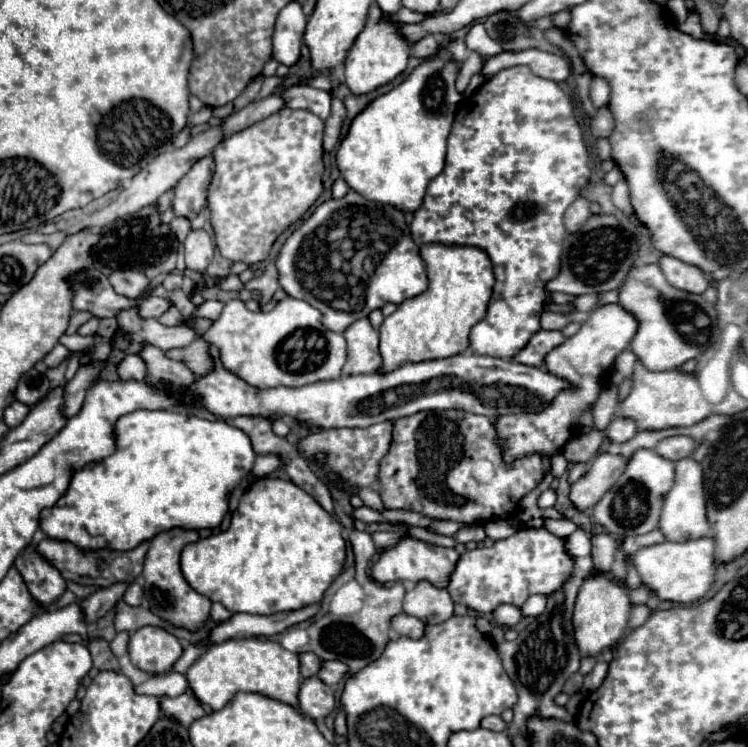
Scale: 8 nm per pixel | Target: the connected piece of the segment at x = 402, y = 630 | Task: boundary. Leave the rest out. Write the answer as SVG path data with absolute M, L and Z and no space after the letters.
M406 613L394 615L390 625L398 635L406 635L406 637L412 637L412 639L420 639L422 633L424 633L424 621L416 619L412 615L406 615Z

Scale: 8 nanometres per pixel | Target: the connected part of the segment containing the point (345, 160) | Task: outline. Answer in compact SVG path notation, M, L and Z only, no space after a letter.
M454 39L446 45L444 51L436 51L426 63L420 63L406 81L390 89L386 95L376 97L368 103L350 123L348 135L340 141L336 153L336 167L350 189L368 197L370 201L380 201L396 205L402 211L416 211L422 203L426 185L444 169L446 157L446 137L450 133L456 105L462 95L456 91L454 81L460 69L460 63L466 59L466 45L462 39Z

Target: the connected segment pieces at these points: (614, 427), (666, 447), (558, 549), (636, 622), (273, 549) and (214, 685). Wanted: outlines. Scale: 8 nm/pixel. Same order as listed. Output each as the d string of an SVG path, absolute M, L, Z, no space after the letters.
M616 417L608 425L608 429L606 429L606 437L610 441L614 441L614 443L626 443L628 439L634 437L636 431L638 429L636 429L636 423L632 419L628 419L628 417Z
M666 437L658 443L658 449L654 451L658 451L664 459L680 461L684 457L690 457L696 447L698 443L692 437Z
M544 527L522 529L512 537L496 541L492 547L476 547L464 551L450 573L448 593L454 603L460 603L476 613L494 613L496 607L510 603L522 607L534 593L552 593L560 589L564 577L572 573L572 559L564 553L564 539L552 535Z
M646 605L632 607L632 611L630 611L630 619L628 619L628 627L630 627L630 629L640 627L648 617L650 617L650 609L648 609Z
M262 477L242 495L226 531L190 543L182 551L182 573L194 591L222 603L230 613L272 615L318 603L328 585L340 575L346 543L340 523L292 481Z
M248 637L248 639L230 639L220 645L212 645L188 671L186 679L200 703L210 705L210 709L222 709L238 691L254 691L266 697L278 699L292 707L298 707L298 689L300 689L300 669L298 653L290 653L280 647L280 643Z

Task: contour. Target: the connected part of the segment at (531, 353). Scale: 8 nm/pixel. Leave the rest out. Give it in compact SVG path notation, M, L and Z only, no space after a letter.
M538 331L538 333L526 343L526 347L520 349L512 359L518 361L518 363L524 363L524 365L540 367L544 355L546 355L550 349L558 347L562 341L564 341L564 335L562 335L560 331Z

